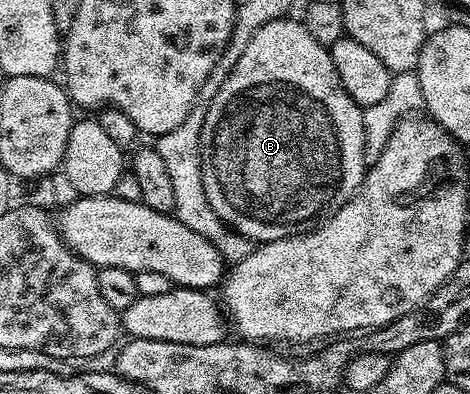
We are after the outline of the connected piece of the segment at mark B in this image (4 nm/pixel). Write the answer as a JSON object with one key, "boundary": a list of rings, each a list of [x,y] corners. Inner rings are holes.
{"boundary":[[[281,18],[266,22],[266,26],[262,26],[258,34],[254,34],[254,38],[250,38],[242,58],[238,58],[234,70],[230,70],[226,82],[222,82],[222,90],[218,90],[214,102],[210,102],[210,110],[206,110],[206,122],[202,126],[202,174],[206,198],[210,198],[210,206],[214,206],[214,210],[234,231],[241,232],[247,240],[253,242],[295,236],[311,229],[317,222],[333,216],[360,190],[360,183],[363,182],[366,171],[362,126],[364,109],[354,102],[354,98],[350,98],[350,94],[346,94],[342,78],[338,78],[338,70],[334,70],[331,51],[322,42],[318,42],[318,38],[314,38],[314,34],[310,34],[310,30],[306,30],[306,26],[299,19],[292,19]]]}

